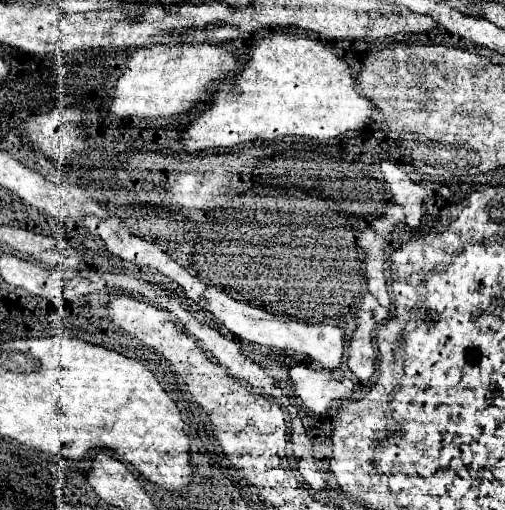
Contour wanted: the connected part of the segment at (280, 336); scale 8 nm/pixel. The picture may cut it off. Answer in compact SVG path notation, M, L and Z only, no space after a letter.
M190 286L186 290L188 290L188 298L194 298L194 301L204 310L212 312L216 318L220 318L220 322L224 322L224 326L242 340L256 344L268 344L268 346L282 348L282 350L304 352L306 356L310 356L312 360L320 362L324 368L330 368L330 370L338 368L342 362L346 338L344 338L344 330L338 326L286 320L286 318L274 316L262 308L256 308L256 306L250 306L250 304L230 298L223 290L218 290L216 294L194 294L194 292L190 292L192 290Z

